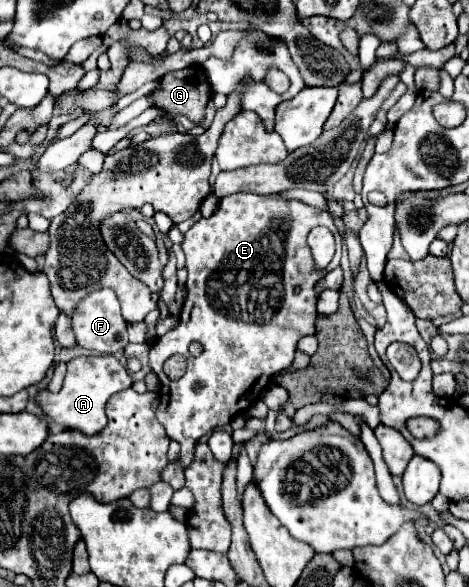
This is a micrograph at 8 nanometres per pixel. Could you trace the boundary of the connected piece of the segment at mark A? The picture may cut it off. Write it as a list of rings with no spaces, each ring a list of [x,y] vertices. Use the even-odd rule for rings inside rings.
[[[76,356],[68,362],[68,372],[62,390],[50,392],[48,388],[44,388],[36,394],[36,402],[46,416],[50,416],[66,430],[78,430],[86,436],[92,436],[106,426],[104,406],[108,398],[130,386],[132,386],[130,372],[114,356]]]

